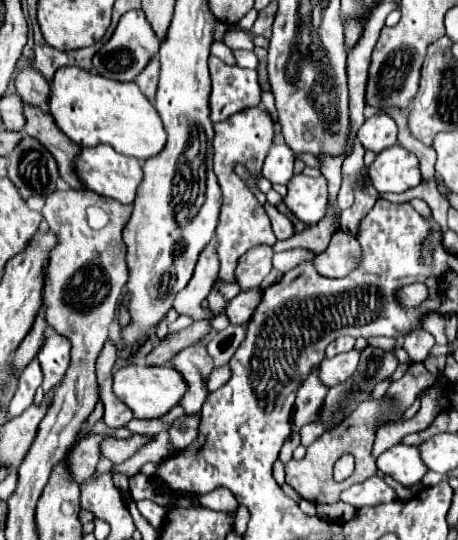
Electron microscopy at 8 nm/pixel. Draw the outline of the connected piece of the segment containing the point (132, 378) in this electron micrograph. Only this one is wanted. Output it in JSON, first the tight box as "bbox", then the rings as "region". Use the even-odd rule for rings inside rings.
{"bbox":[114,362,186,418],"region":[[[134,362],[114,374],[114,394],[134,412],[136,418],[162,418],[182,400],[186,390],[186,380],[170,364],[148,366],[144,362]]]}

